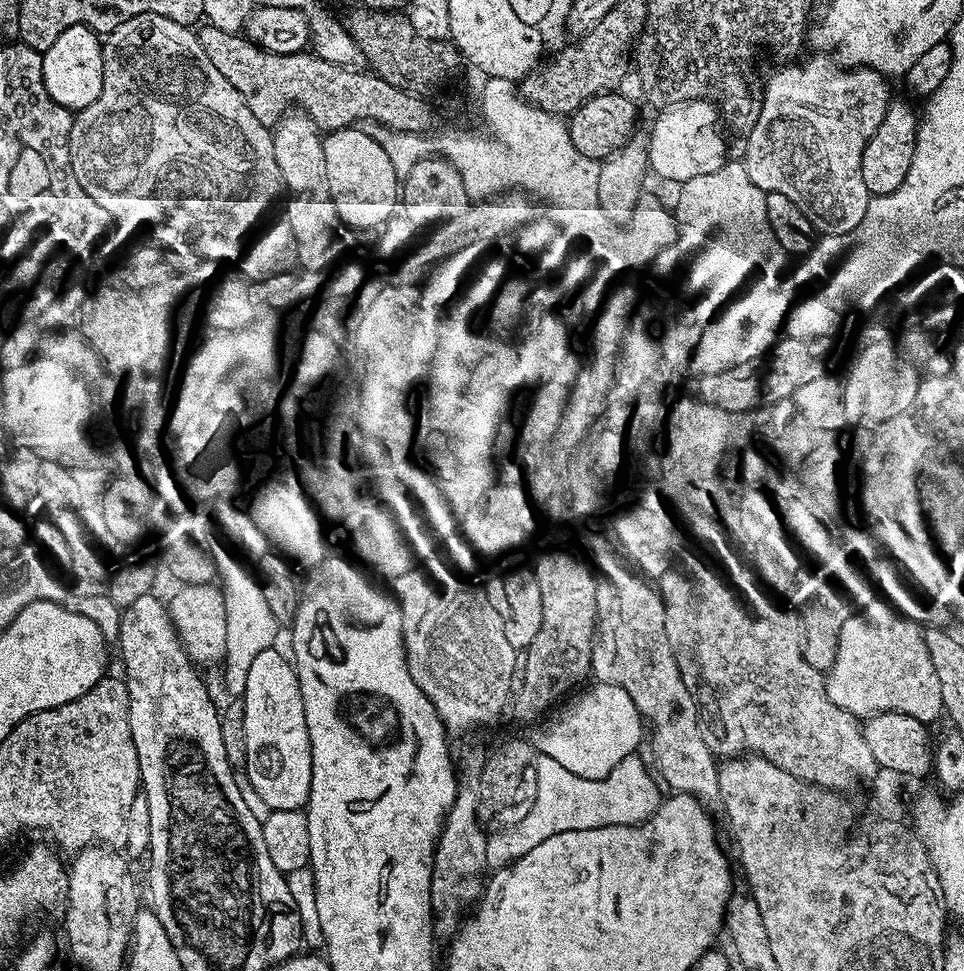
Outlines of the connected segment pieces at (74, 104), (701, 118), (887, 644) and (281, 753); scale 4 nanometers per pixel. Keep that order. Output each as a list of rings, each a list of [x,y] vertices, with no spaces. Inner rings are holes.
[[[79,24],[62,30],[54,46],[47,48],[42,55],[44,57],[42,82],[46,86],[46,94],[50,94],[50,98],[54,98],[58,106],[69,110],[79,110],[85,108],[90,102],[94,102],[94,98],[98,98],[98,94],[102,92],[102,40],[91,28]]]
[[[687,100],[665,104],[657,112],[660,113],[646,137],[648,167],[653,177],[656,175],[664,180],[673,180],[673,185],[679,186],[690,178],[698,178],[698,174],[711,174],[726,163],[726,128],[720,109],[715,104],[709,100]]]
[[[880,598],[853,613],[843,623],[838,635],[837,654],[826,673],[826,679],[830,702],[857,718],[867,718],[879,712],[897,712],[918,718],[928,726],[932,724],[931,720],[938,719],[944,712],[942,689],[938,686],[938,677],[934,675],[921,627],[901,616],[892,604]]]
[[[275,647],[262,650],[246,674],[246,690],[243,694],[244,729],[246,730],[246,754],[243,771],[250,786],[266,802],[271,811],[301,810],[307,805],[312,777],[312,755],[310,754],[310,734],[306,730],[306,710],[302,706],[302,690],[298,686],[296,669],[289,657],[276,652]]]

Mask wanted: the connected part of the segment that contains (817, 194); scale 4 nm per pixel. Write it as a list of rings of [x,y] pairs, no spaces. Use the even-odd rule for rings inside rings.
[[[812,56],[801,64],[788,64],[763,81],[764,97],[760,99],[758,122],[754,122],[746,137],[748,145],[744,148],[742,163],[754,186],[766,194],[786,194],[786,198],[806,214],[813,233],[845,236],[862,222],[862,214],[866,214],[870,197],[866,182],[862,182],[862,150],[866,150],[866,142],[874,138],[874,130],[882,126],[894,92],[888,89],[889,77],[881,72],[873,68],[847,69],[828,56]]]

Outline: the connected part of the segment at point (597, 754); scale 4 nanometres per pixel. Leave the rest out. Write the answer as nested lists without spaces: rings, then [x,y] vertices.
[[[599,682],[593,685],[576,694],[581,696],[573,695],[557,716],[549,715],[530,736],[530,743],[539,755],[554,758],[562,770],[570,770],[570,774],[583,780],[606,778],[622,758],[637,751],[640,739],[646,736],[646,725],[626,690]]]

